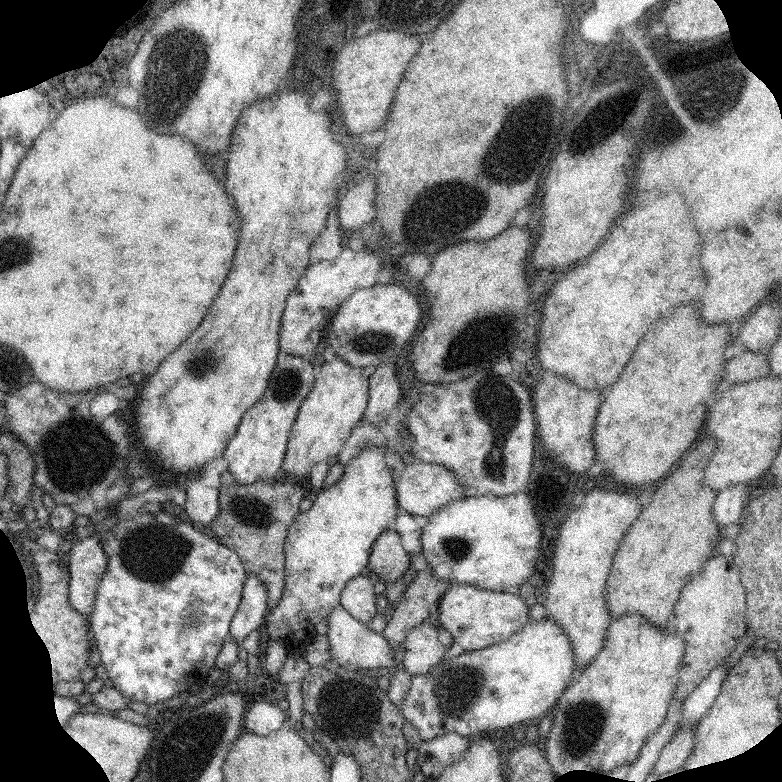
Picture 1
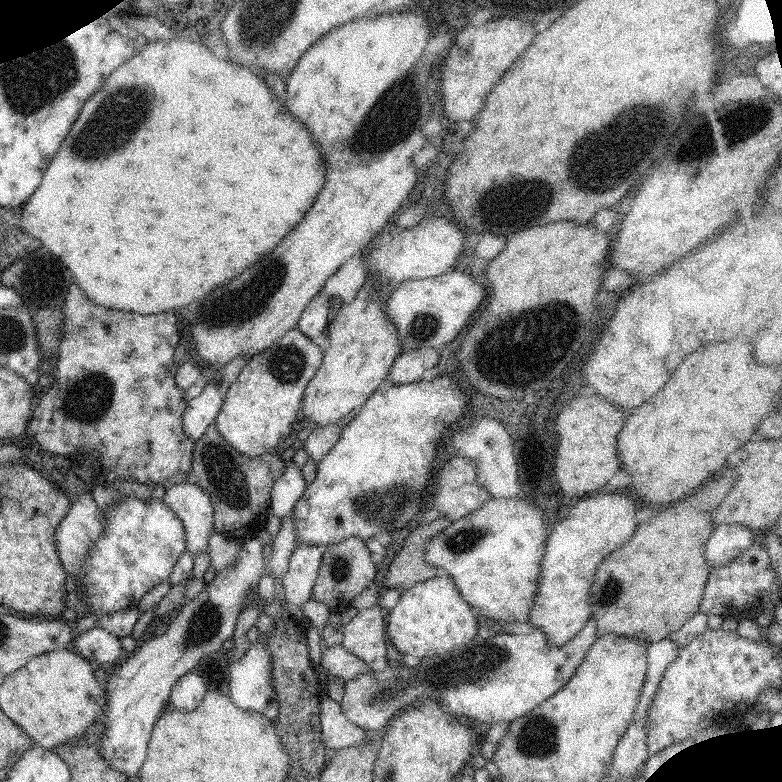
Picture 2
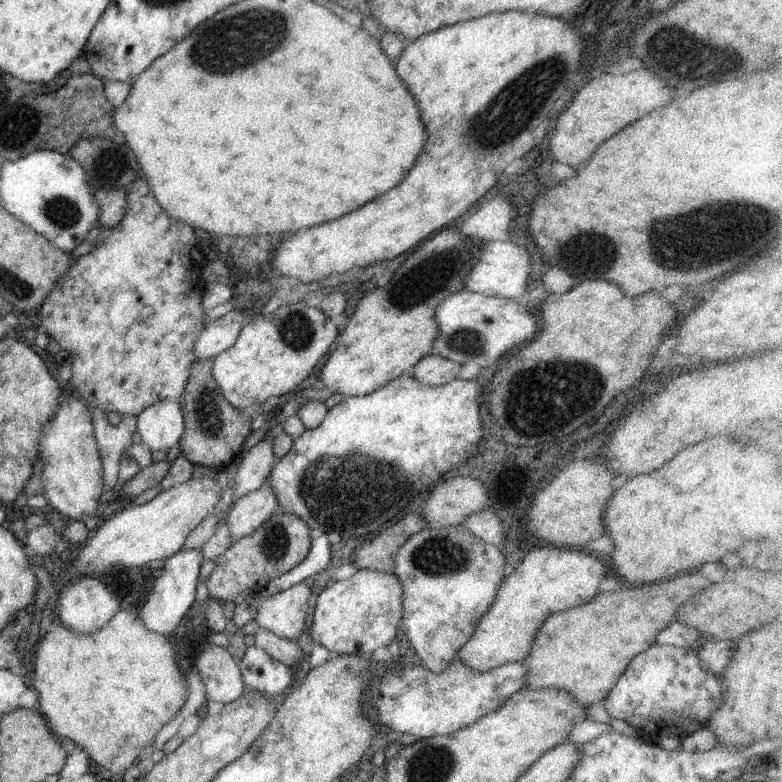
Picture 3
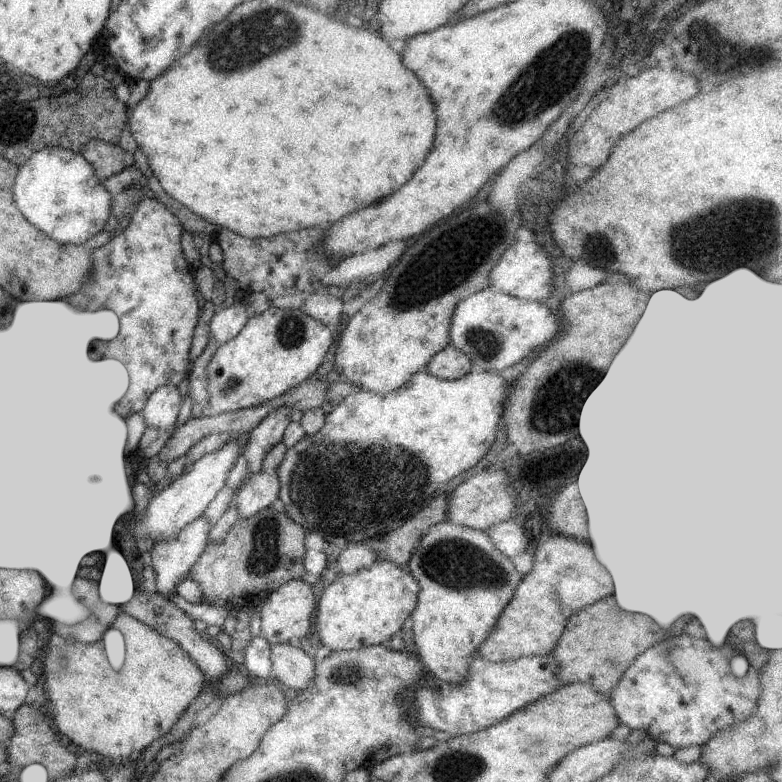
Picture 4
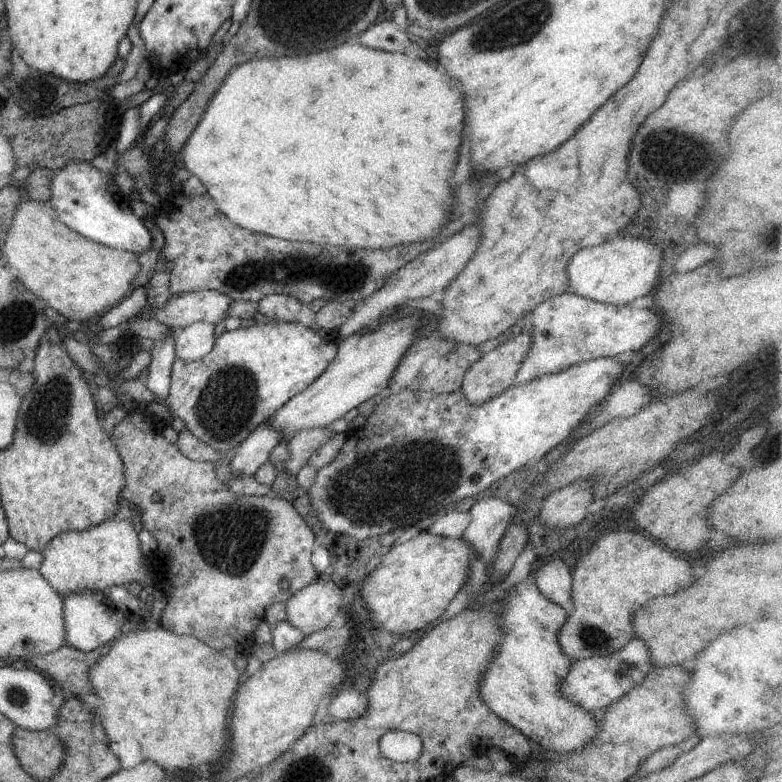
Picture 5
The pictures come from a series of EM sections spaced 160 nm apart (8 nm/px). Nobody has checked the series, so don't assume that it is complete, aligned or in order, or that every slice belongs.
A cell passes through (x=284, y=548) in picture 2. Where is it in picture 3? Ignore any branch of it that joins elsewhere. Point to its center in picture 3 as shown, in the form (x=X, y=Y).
(x=253, y=471)

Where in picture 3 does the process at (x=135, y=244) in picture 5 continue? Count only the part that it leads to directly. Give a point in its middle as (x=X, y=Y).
(x=48, y=192)

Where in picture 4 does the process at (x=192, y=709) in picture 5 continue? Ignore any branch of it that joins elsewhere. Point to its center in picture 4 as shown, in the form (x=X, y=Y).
(x=113, y=697)

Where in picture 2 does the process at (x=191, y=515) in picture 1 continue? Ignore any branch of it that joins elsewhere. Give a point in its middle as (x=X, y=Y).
(x=202, y=411)

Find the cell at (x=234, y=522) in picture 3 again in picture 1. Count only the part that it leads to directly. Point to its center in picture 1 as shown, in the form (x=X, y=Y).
(x=358, y=597)

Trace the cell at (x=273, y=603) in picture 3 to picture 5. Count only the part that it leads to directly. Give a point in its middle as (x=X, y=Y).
(x=311, y=609)

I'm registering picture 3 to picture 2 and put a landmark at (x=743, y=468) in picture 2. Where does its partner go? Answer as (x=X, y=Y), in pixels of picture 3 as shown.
(x=696, y=582)

